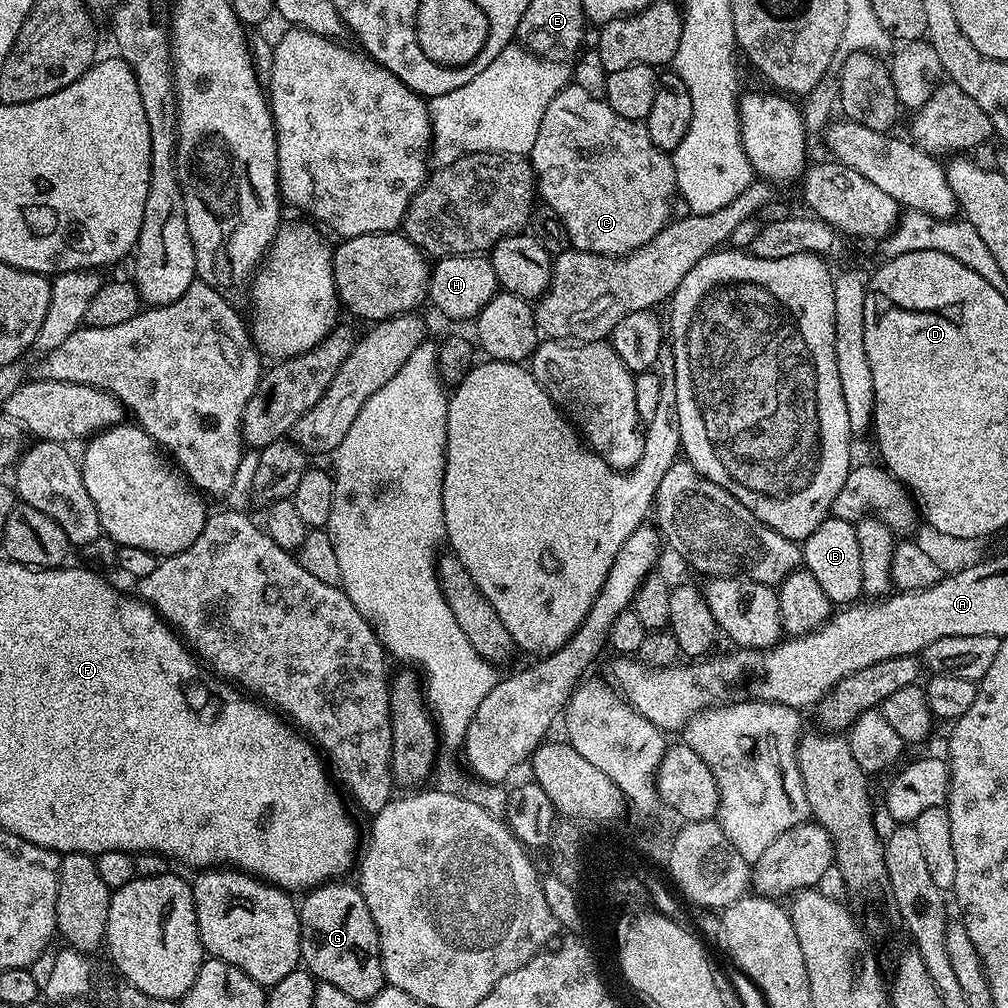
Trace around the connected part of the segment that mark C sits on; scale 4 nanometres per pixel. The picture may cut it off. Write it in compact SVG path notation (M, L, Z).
M569 83L546 106L530 159L536 171L539 199L562 218L571 247L601 252L603 256L628 255L656 237L671 221L672 196L674 200L677 195L671 155L651 141L647 123L614 114L607 100L590 98L574 83Z

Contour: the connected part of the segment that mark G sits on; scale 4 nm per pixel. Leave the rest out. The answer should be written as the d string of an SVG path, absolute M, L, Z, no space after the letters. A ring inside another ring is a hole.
M344 883L319 884L299 901L300 959L319 983L338 986L350 998L367 1002L386 986L378 930L359 887Z

